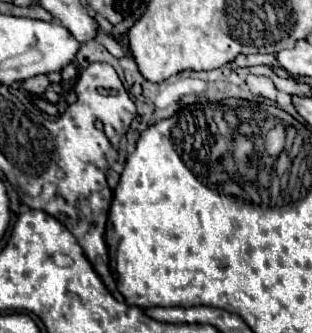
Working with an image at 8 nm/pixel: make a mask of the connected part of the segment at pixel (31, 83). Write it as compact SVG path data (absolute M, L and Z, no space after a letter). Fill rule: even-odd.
M35 75L35 77L25 79L23 87L33 95L43 95L45 89L49 87L49 79L47 79L47 75Z

